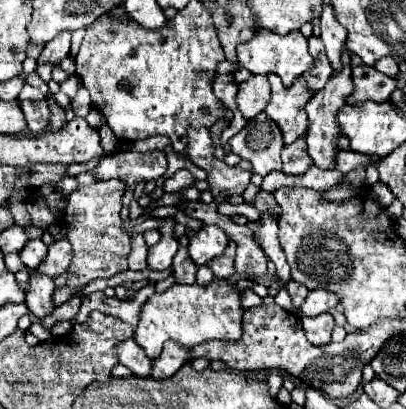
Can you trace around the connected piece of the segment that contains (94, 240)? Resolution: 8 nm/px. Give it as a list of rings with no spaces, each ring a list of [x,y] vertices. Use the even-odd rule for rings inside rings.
[[[119,180],[95,182],[91,186],[79,186],[69,196],[67,210],[63,212],[69,240],[73,244],[73,260],[69,266],[69,286],[83,288],[95,278],[111,278],[127,270],[127,256],[131,252],[131,236],[123,232],[121,222],[121,196],[125,194],[125,184]]]

